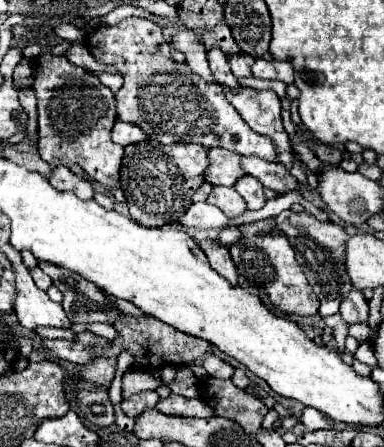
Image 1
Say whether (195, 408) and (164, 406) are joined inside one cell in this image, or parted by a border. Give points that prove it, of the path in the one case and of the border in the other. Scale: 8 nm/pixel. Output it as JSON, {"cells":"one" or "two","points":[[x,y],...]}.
{"cells":"one","points":[[180,408]]}

